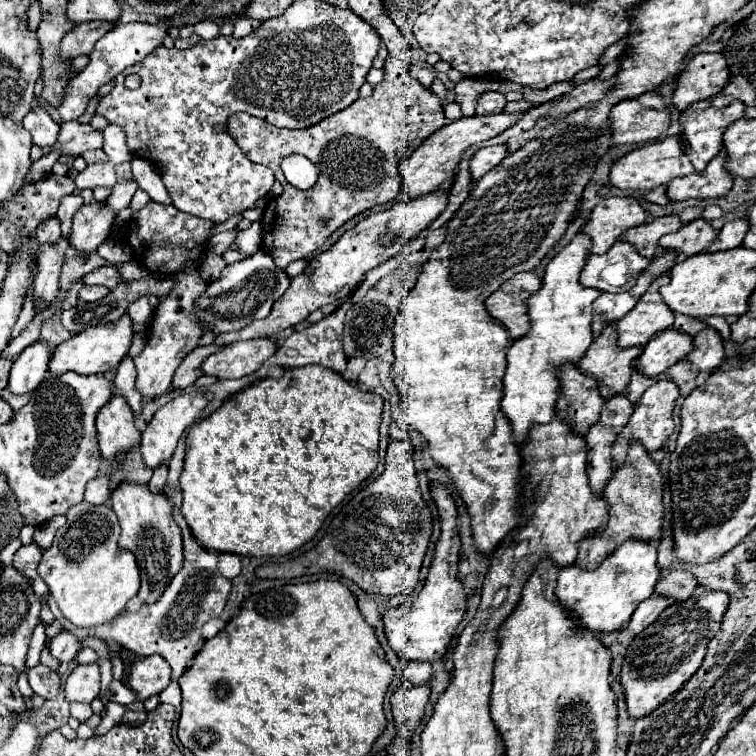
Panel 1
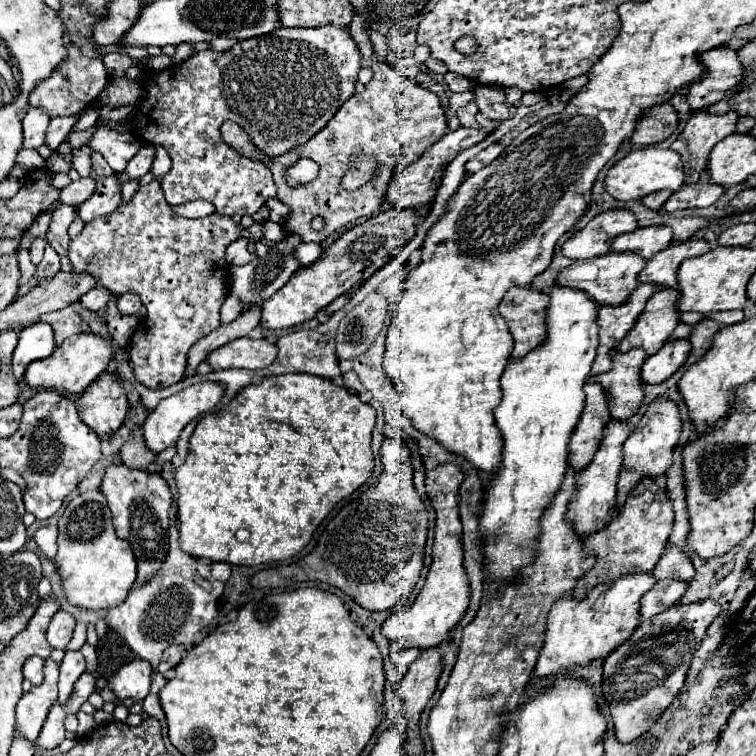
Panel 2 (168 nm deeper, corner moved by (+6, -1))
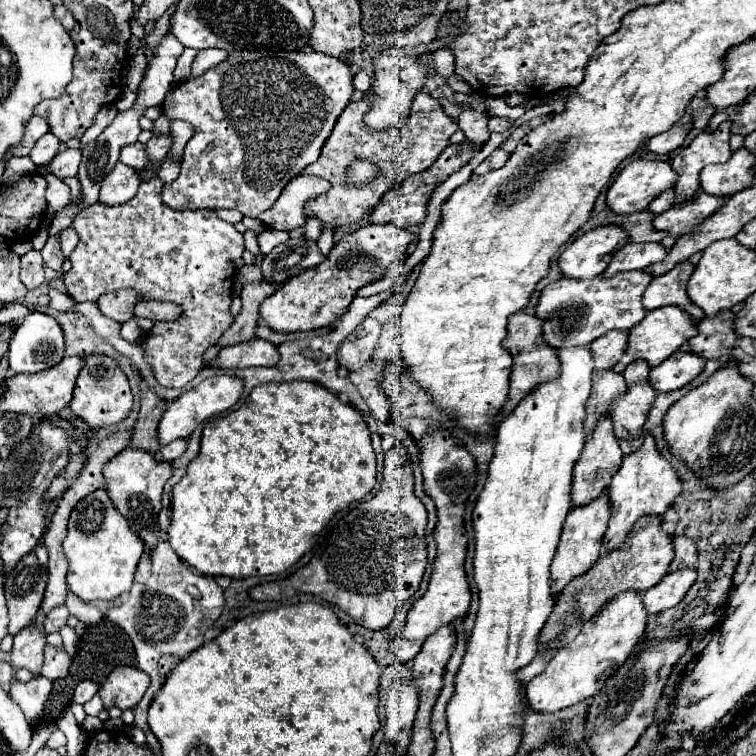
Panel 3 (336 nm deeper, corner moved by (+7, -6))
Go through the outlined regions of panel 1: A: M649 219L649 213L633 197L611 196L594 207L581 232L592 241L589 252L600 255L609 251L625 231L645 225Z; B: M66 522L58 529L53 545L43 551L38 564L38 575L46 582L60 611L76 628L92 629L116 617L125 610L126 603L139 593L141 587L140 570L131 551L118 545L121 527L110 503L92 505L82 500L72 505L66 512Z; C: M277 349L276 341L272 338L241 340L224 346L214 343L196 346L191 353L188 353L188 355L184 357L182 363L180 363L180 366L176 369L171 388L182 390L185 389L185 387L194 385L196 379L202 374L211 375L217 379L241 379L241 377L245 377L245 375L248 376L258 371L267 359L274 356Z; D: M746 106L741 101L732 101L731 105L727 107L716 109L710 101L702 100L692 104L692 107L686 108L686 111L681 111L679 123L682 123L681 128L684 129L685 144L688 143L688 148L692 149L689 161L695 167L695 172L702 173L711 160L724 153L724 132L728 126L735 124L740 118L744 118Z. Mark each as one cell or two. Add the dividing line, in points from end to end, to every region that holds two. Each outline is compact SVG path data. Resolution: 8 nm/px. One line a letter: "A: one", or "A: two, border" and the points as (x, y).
A: one
B: one
C: two, border (221, 346), (201, 363), (203, 373)
D: one

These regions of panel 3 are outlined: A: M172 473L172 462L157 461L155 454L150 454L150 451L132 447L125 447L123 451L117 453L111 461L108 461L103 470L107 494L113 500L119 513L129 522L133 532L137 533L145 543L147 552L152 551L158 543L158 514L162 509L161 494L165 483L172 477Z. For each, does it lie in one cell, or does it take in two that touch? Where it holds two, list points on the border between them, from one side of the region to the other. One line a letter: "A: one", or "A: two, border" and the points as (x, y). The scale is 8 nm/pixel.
A: one

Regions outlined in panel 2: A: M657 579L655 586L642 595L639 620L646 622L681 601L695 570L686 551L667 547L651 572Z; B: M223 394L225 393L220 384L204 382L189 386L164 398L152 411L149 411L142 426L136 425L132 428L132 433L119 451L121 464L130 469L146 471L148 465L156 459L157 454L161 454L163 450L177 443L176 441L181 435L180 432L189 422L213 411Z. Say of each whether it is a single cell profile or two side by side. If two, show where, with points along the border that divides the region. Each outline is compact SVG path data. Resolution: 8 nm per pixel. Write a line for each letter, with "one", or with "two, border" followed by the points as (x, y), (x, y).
A: two, border (657, 580), (676, 578), (687, 583)
B: two, border (141, 426), (145, 445), (156, 454)

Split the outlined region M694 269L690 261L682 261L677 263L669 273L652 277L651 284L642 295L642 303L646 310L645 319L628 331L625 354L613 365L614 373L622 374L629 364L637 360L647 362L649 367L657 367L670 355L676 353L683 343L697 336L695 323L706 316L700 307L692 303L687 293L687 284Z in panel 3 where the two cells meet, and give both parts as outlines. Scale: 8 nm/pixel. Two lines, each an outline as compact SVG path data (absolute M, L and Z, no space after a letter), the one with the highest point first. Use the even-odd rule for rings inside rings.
M682 261L669 273L652 277L651 284L642 295L646 312L660 307L674 306L689 314L695 323L706 317L703 310L692 303L687 293L687 284L694 269L690 261Z
M666 306L646 312L645 319L642 319L641 323L638 323L628 331L625 354L619 359L618 363L613 365L613 372L622 374L629 364L637 360L647 362L649 367L657 367L670 355L676 353L683 343L687 343L694 336L697 336L695 322L692 321L689 314L682 311L679 307Z

